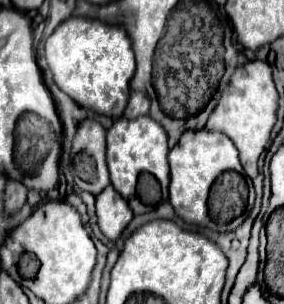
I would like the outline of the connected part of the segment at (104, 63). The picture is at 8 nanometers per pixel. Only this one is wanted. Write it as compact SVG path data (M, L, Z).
M70 17L62 21L46 39L44 57L56 85L78 105L96 113L104 113L112 119L122 117L130 95L130 79L136 69L126 29L120 25L106 25L98 19Z

